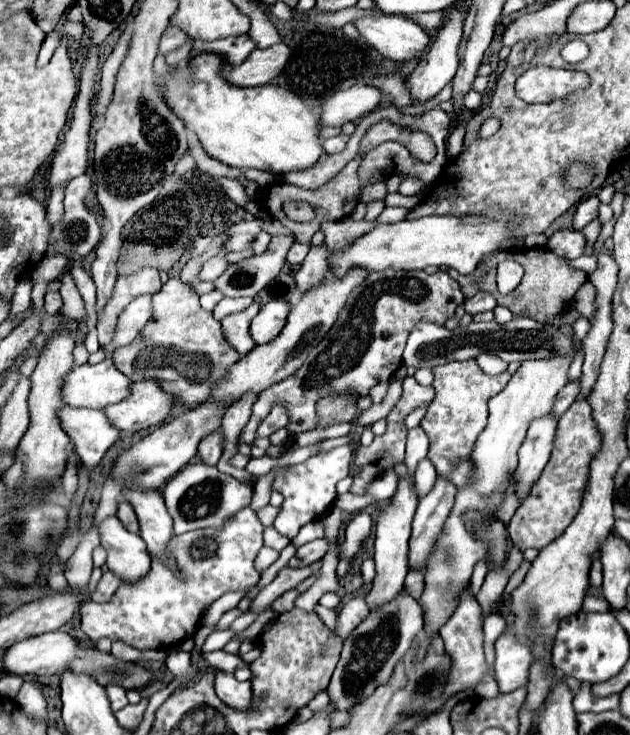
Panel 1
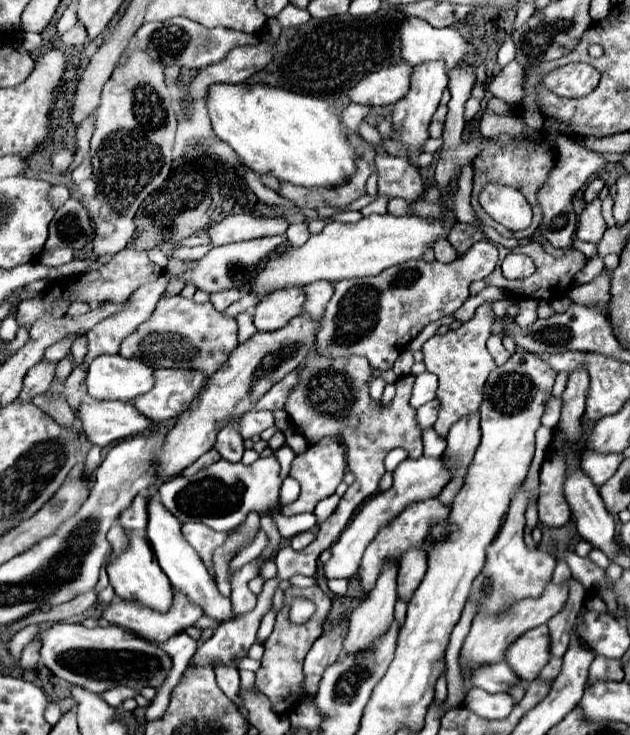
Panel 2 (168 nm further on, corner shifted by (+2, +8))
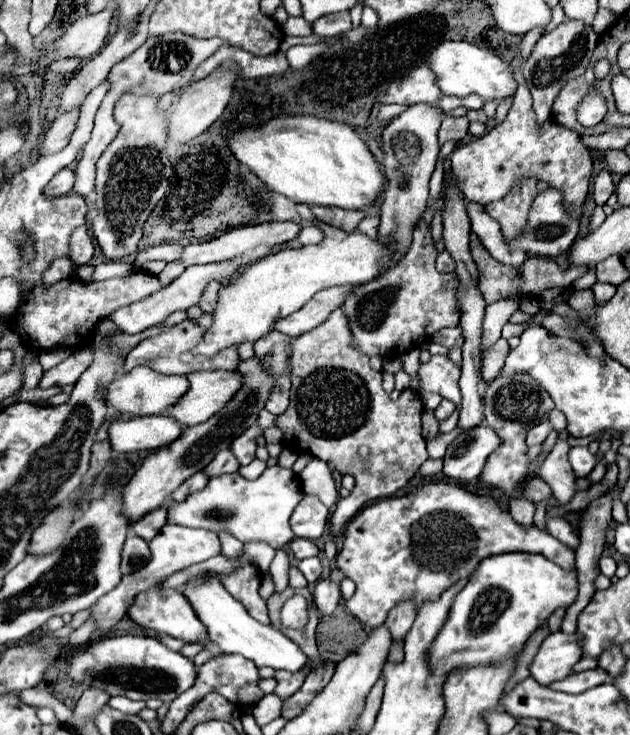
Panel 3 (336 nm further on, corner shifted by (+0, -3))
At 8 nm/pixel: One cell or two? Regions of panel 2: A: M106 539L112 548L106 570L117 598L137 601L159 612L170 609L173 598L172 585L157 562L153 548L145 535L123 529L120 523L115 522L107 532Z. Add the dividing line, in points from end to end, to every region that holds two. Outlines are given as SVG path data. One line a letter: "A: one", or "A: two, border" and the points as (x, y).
A: two, border (126, 530), (127, 541), (125, 548), (116, 555), (109, 557)

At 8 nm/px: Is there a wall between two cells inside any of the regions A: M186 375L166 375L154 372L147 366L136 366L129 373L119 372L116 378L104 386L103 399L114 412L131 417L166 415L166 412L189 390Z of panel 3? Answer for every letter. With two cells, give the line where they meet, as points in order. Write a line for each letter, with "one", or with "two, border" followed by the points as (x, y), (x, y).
A: one

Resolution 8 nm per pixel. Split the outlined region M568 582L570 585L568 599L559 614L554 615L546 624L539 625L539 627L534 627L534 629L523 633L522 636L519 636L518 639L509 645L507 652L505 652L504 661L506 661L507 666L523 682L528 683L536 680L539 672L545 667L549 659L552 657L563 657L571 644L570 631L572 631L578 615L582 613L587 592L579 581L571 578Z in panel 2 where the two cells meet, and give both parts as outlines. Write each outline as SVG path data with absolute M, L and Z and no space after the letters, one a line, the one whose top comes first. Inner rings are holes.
M570 579L570 589L567 602L559 614L554 615L552 619L546 623L550 637L550 654L552 657L563 657L567 648L571 644L570 631L578 615L582 613L584 599L586 598L586 589L579 581Z
M539 625L519 636L505 652L504 661L523 682L537 679L539 672L551 658L547 625Z

